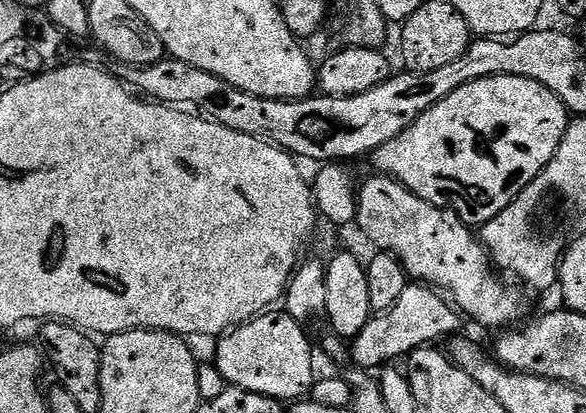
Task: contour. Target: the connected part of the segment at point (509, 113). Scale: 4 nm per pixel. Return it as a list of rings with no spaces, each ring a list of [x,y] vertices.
[[[486,76],[453,90],[449,98],[441,98],[437,106],[425,110],[396,140],[385,142],[385,146],[370,153],[369,160],[375,163],[376,173],[391,177],[417,194],[417,198],[448,208],[468,226],[482,226],[501,214],[545,170],[553,154],[557,154],[561,138],[565,138],[568,123],[567,107],[541,82],[516,76]]]

